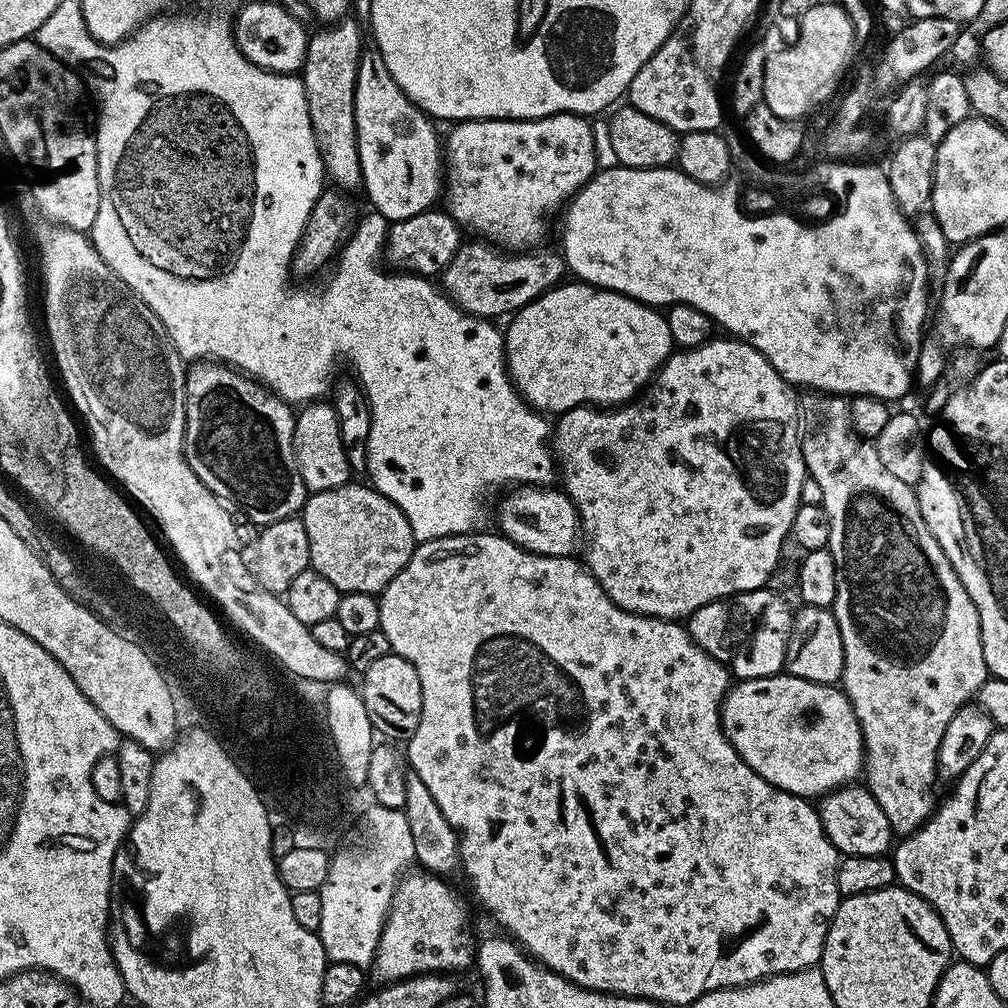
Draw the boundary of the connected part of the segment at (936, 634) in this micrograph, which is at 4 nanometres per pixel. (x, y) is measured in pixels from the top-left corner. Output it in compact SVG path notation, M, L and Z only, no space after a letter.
M804 394L799 397L796 406L796 419L800 430L800 449L804 455L804 467L811 483L813 480L817 490L820 491L818 500L828 516L830 526L827 550L833 556L837 580L837 592L836 597L833 598L831 610L836 616L844 651L842 691L852 703L856 720L860 724L860 733L864 738L866 776L868 772L866 787L878 802L878 806L882 806L893 833L897 837L903 838L915 832L930 815L927 800L928 787L931 786L932 780L937 779L936 754L939 750L944 725L948 724L952 716L979 693L985 680L989 679L990 673L982 654L978 610L974 606L974 602L970 602L970 594L966 594L966 590L962 586L954 566L950 566L942 546L938 546L934 534L930 534L930 530L922 518L922 510L916 501L913 485L894 478L894 474L890 474L890 470L886 470L886 466L882 464L882 458L878 456L875 443L856 435L852 427L852 419L848 416L848 405L849 401L839 394Z

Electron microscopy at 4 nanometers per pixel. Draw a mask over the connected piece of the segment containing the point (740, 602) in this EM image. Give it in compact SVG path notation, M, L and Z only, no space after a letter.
M771 587L755 588L749 592L741 592L735 597L734 612L744 623L744 649L739 649L734 660L734 676L736 680L749 680L750 678L770 678L781 675L785 671L784 659L786 658L786 646L788 645L788 635L794 615L793 605L788 605L776 592L771 592Z

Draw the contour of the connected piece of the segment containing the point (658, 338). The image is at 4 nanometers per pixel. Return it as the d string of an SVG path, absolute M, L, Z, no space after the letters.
M561 282L555 288L542 294L534 302L530 302L525 308L521 308L507 321L508 328L503 329L504 334L504 358L508 366L508 375L516 391L541 413L559 414L581 406L623 406L633 399L651 381L652 377L660 370L660 365L672 355L674 345L670 338L670 326L668 317L663 311L655 307L640 303L631 296L624 296L621 292L612 292L609 288L598 288L583 282L568 284Z

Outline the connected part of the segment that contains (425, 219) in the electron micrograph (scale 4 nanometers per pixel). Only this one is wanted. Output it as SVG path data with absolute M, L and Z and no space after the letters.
M431 208L419 212L411 218L393 221L386 230L382 254L385 263L397 271L406 271L425 278L435 277L443 273L459 250L462 243L461 227L447 212Z

